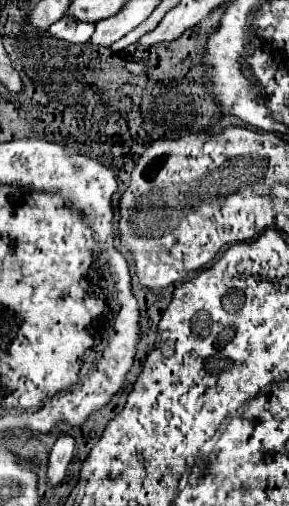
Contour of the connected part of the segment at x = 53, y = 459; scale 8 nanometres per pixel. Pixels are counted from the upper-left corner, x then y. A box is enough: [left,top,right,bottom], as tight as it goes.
[48,435,74,487]

